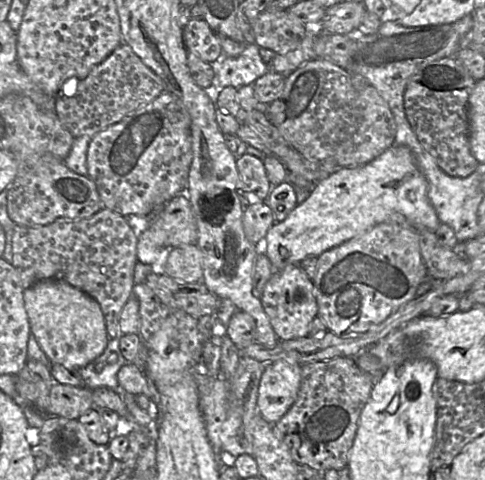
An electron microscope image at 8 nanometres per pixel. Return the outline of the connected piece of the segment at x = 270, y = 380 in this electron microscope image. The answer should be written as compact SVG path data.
M277 360L265 363L258 389L260 415L275 424L297 399L301 383L301 365Z

